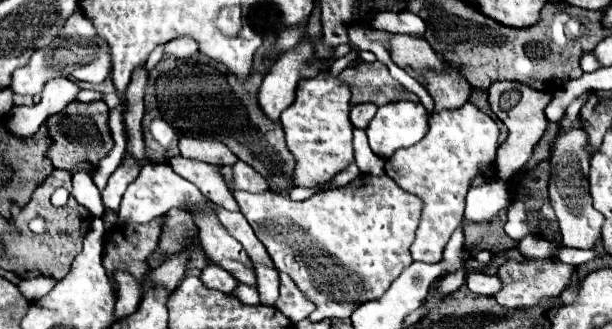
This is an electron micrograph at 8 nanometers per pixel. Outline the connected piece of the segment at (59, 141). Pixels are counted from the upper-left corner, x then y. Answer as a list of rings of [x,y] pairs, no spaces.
[[[102,100],[96,102],[70,102],[64,112],[56,112],[46,120],[48,136],[52,138],[52,146],[46,156],[50,158],[54,168],[64,168],[68,172],[76,172],[82,168],[92,170],[98,162],[114,148],[114,140],[108,126],[108,106]]]

